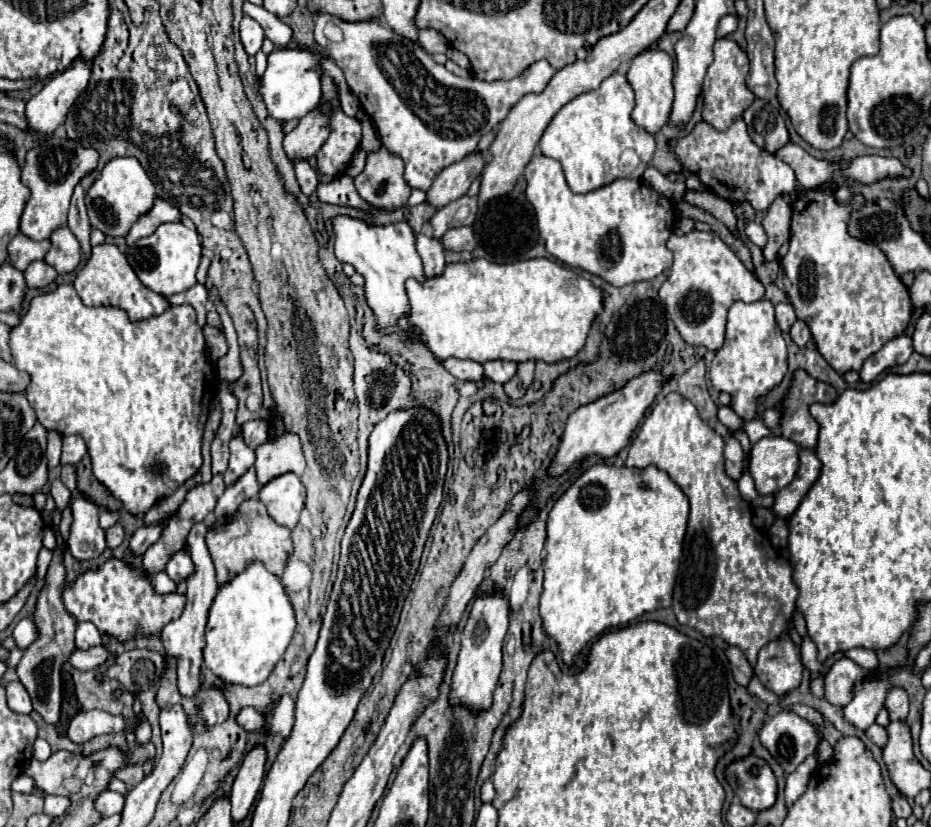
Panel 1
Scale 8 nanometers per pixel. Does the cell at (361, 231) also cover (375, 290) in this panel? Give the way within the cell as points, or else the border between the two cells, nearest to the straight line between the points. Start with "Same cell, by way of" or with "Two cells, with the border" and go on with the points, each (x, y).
Same cell, by way of (384, 281)

